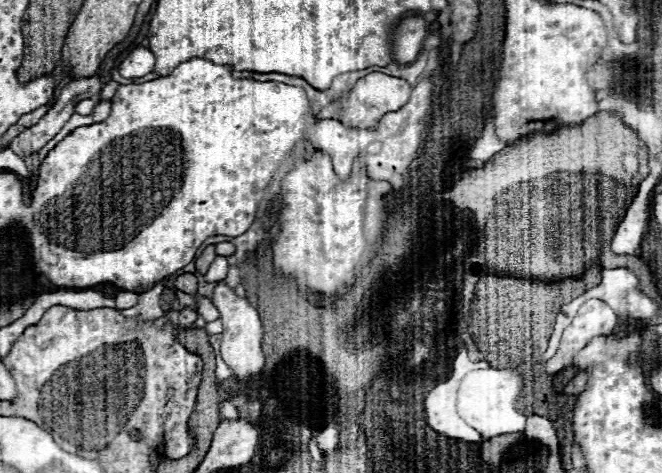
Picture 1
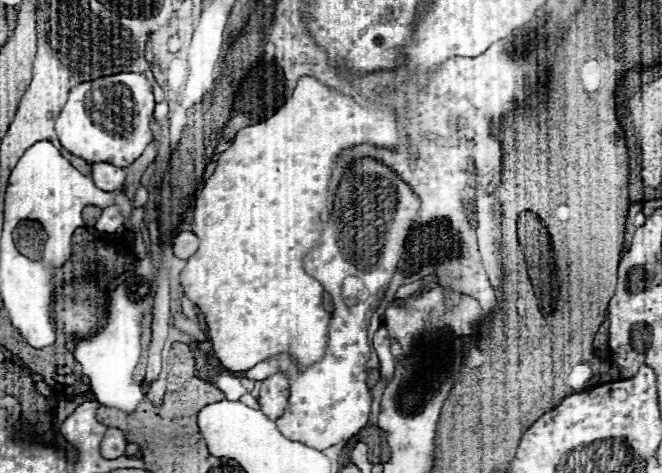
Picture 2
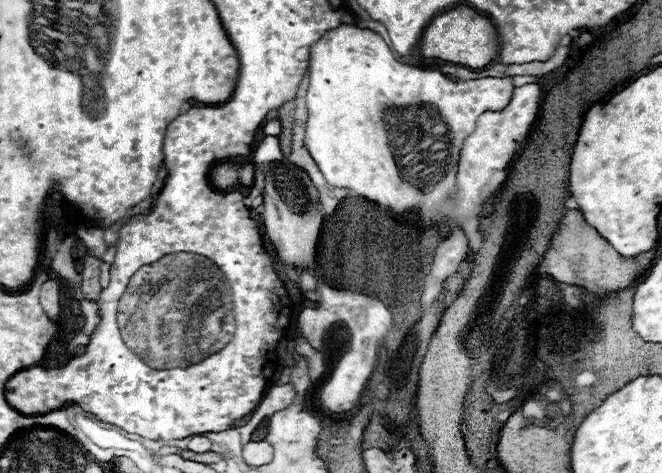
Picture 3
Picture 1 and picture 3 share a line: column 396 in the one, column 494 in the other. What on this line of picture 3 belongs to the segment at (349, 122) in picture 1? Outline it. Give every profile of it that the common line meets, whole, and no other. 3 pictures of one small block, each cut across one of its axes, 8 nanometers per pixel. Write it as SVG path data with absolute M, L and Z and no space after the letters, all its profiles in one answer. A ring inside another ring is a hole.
M340 24L328 30L310 48L310 86L306 94L308 122L306 148L328 184L352 190L354 196L364 196L392 212L414 212L428 226L440 218L442 198L456 192L456 164L464 140L472 134L476 120L486 110L504 108L512 98L512 78L480 78L480 80L450 80L438 70L422 70L394 60L386 42L370 32L350 24Z

